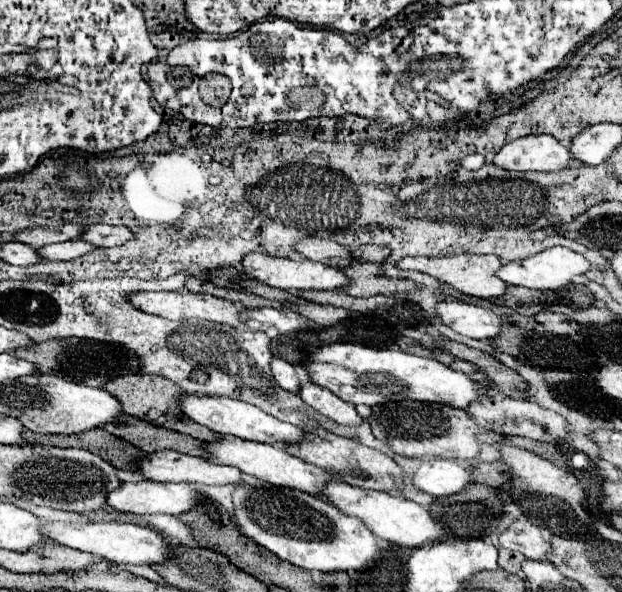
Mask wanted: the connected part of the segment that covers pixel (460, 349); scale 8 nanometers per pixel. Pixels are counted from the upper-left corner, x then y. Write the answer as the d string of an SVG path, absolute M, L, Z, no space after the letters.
M438 338L436 346L442 350L446 348L446 352L450 352L452 356L456 356L460 360L468 360L468 362L474 362L476 366L480 366L488 374L488 380L492 380L506 396L510 396L510 398L526 398L528 396L524 378L516 370L498 362L492 354L468 348L464 344L450 342L446 338Z

